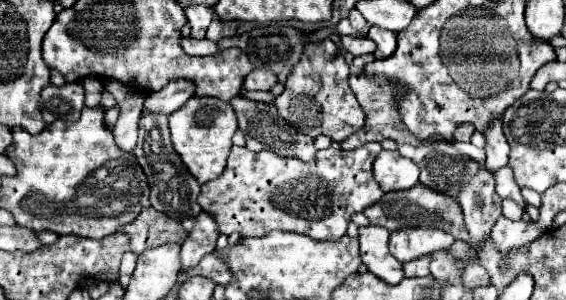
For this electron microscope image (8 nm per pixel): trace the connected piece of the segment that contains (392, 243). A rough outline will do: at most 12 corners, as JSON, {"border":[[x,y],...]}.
{"border":[[403,228],[389,236],[399,262],[449,248],[439,228]]}

